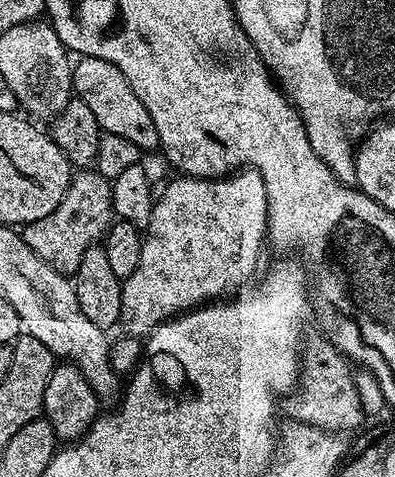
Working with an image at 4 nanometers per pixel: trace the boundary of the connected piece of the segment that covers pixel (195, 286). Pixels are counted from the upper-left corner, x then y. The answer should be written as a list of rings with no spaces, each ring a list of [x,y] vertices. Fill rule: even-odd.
[[[239,169],[229,177],[219,177],[216,179],[195,179],[193,177],[174,177],[178,179],[174,179],[170,184],[167,185],[166,188],[162,191],[162,196],[160,194],[153,200],[154,208],[151,211],[151,221],[149,225],[144,230],[144,234],[142,237],[142,248],[140,249],[140,265],[136,265],[136,273],[132,273],[132,277],[128,277],[127,279],[121,280],[122,284],[122,300],[120,301],[120,309],[122,310],[122,317],[120,320],[121,326],[125,328],[127,332],[131,335],[137,335],[139,337],[149,336],[151,331],[154,331],[156,328],[160,326],[161,323],[167,323],[168,320],[174,318],[176,315],[182,314],[184,311],[192,311],[196,307],[201,307],[211,301],[221,300],[223,297],[230,297],[235,294],[243,285],[249,284],[251,280],[255,278],[254,270],[258,267],[258,258],[262,255],[262,239],[264,243],[264,236],[266,235],[266,214],[268,213],[268,201],[266,200],[266,190],[264,189],[264,181],[260,177],[260,173],[253,169]]]

